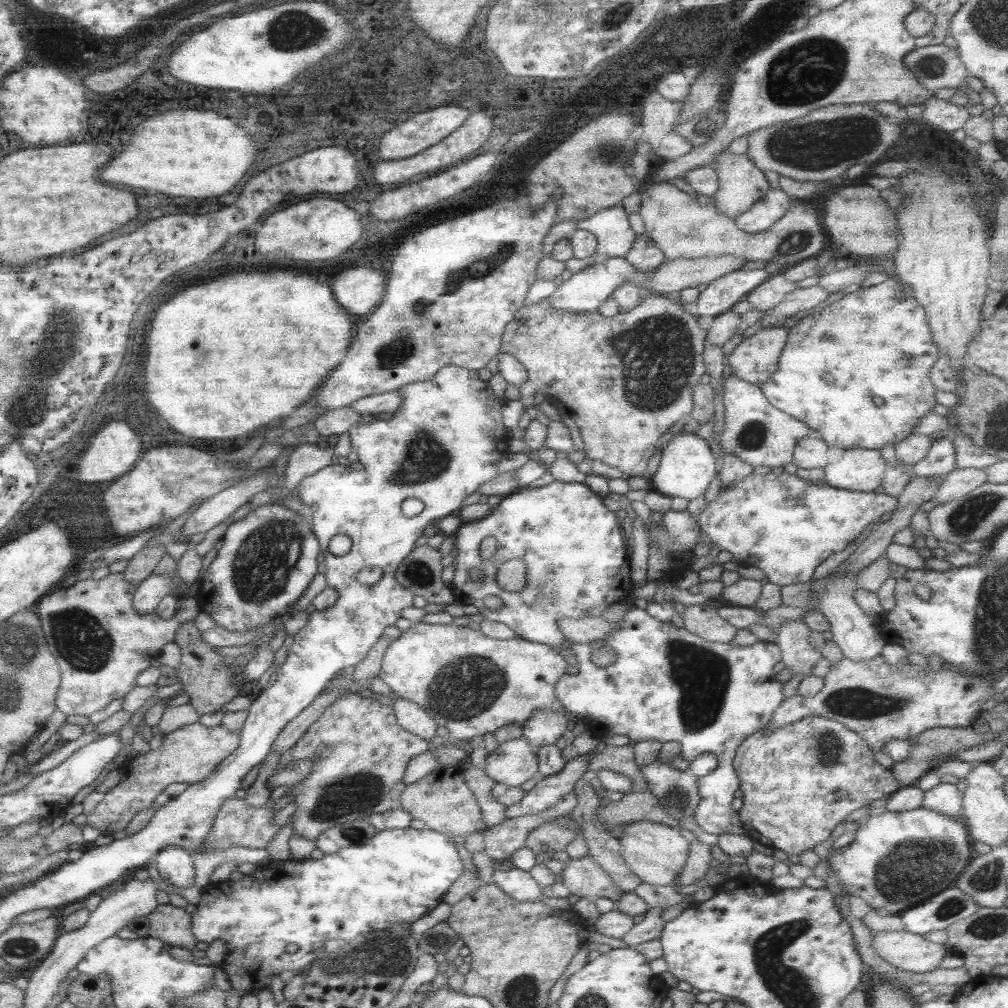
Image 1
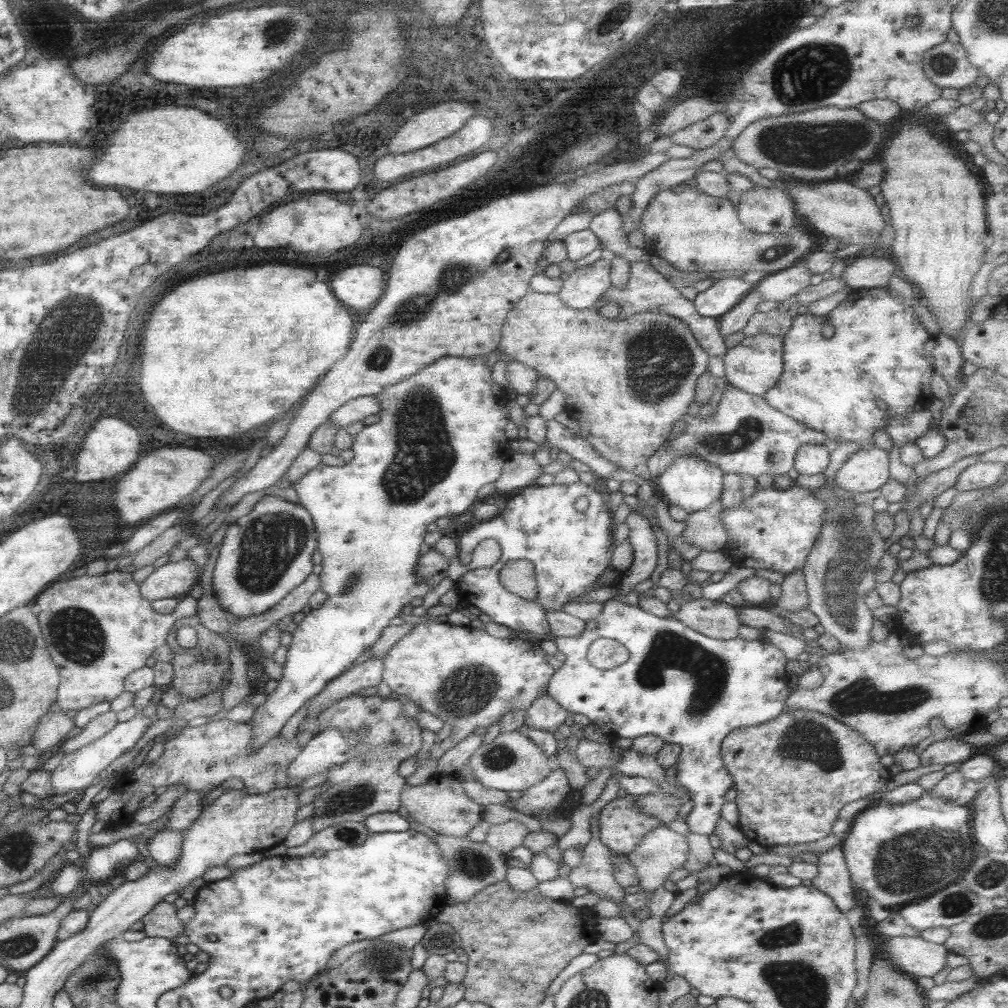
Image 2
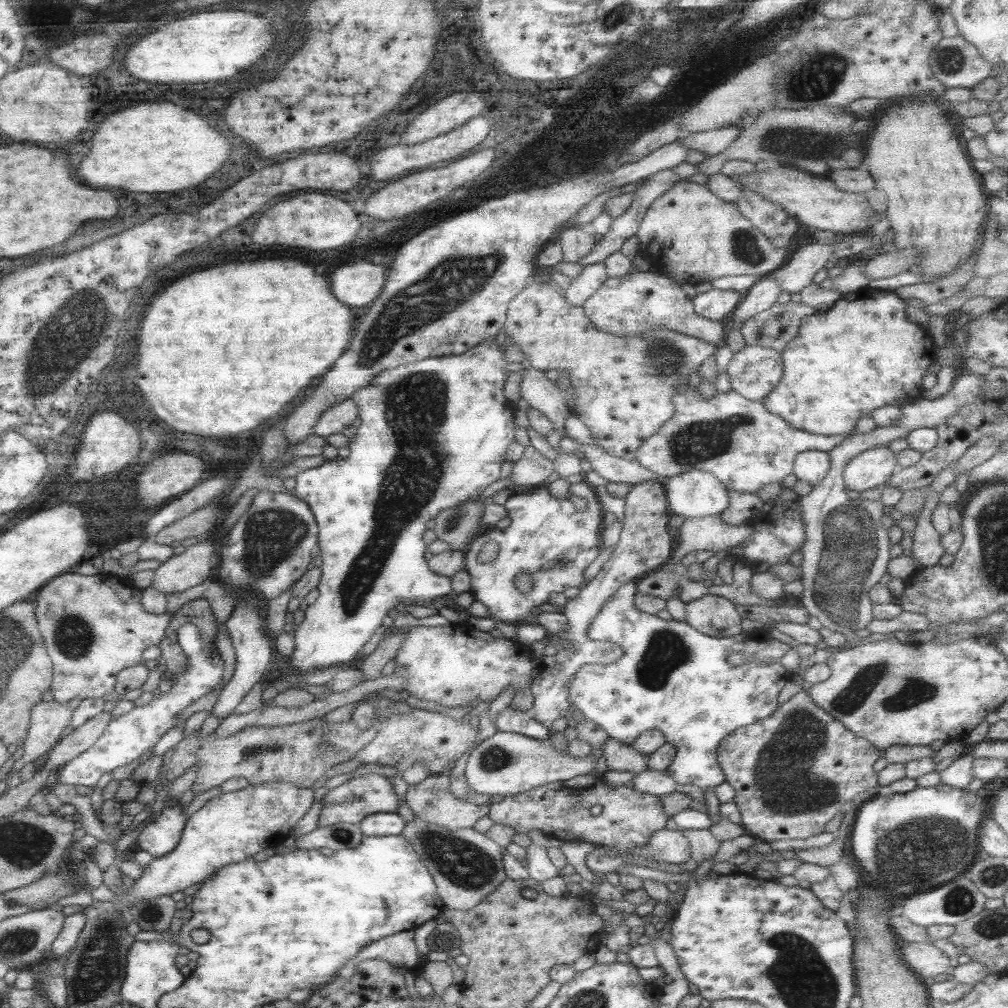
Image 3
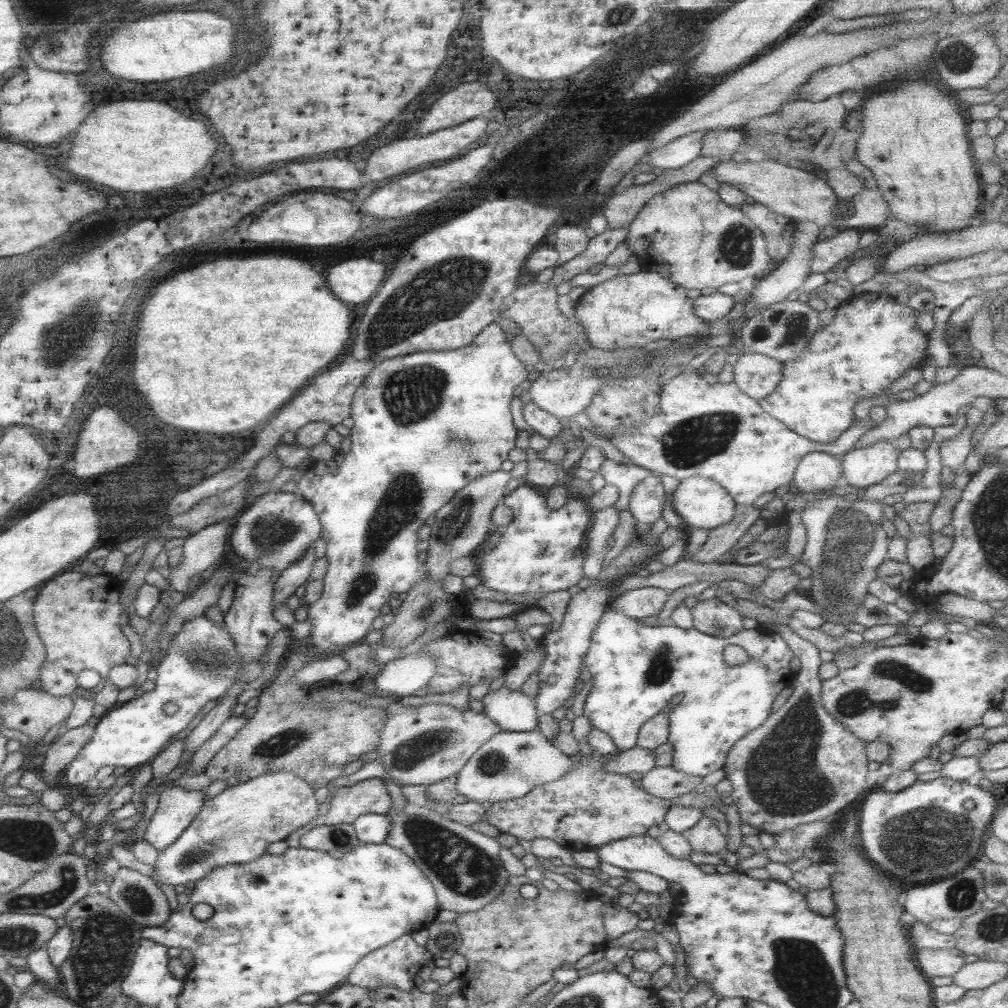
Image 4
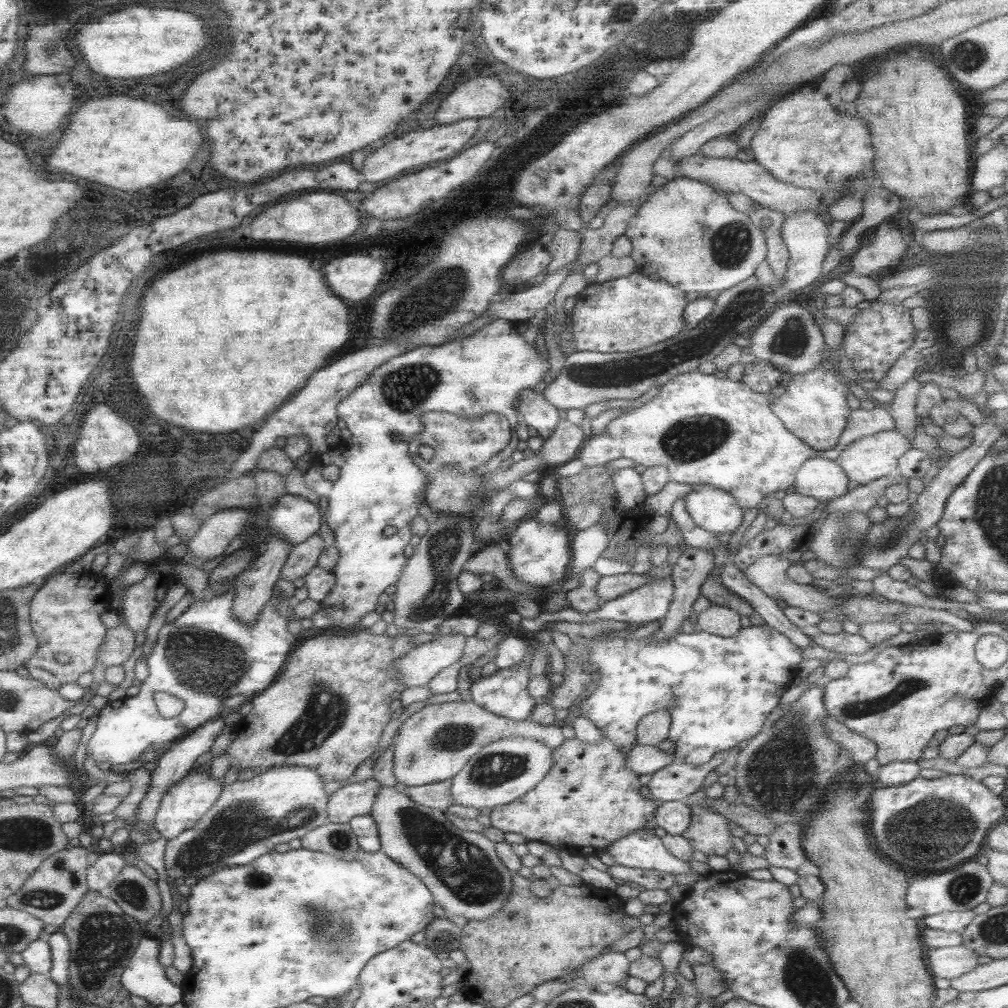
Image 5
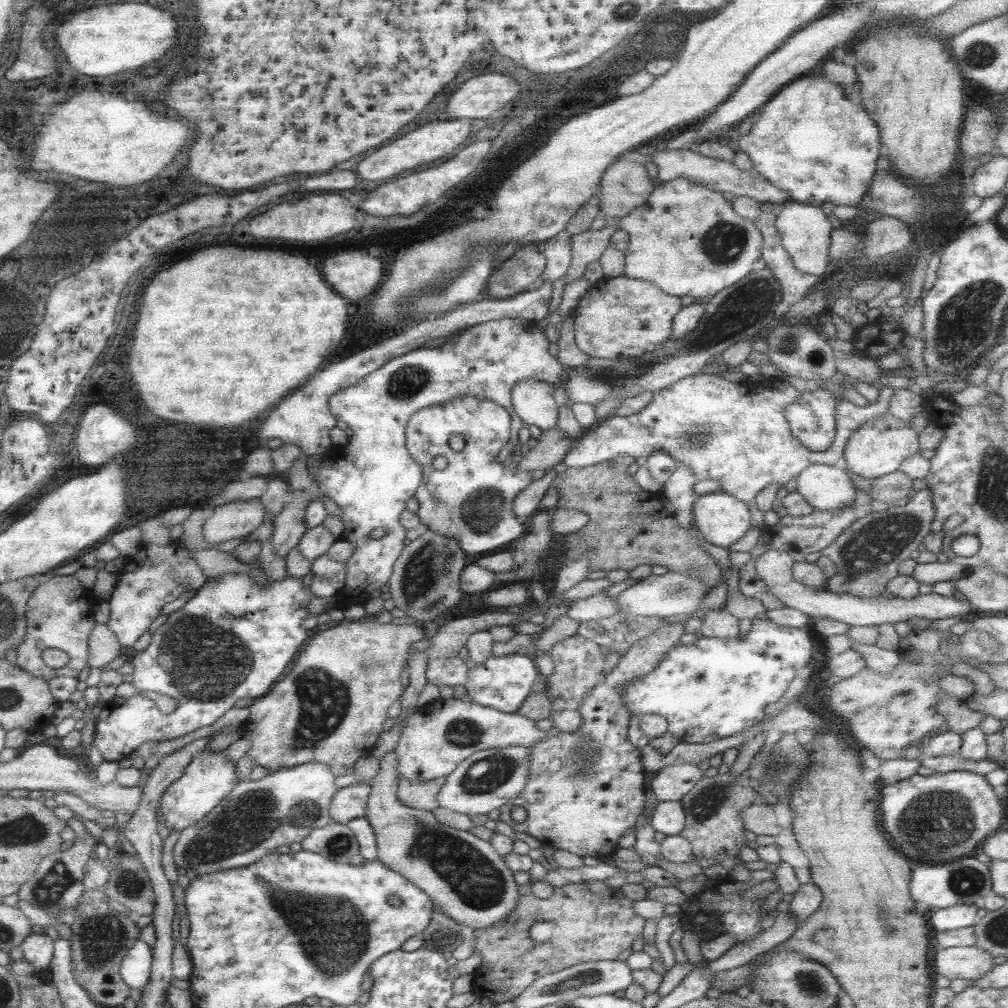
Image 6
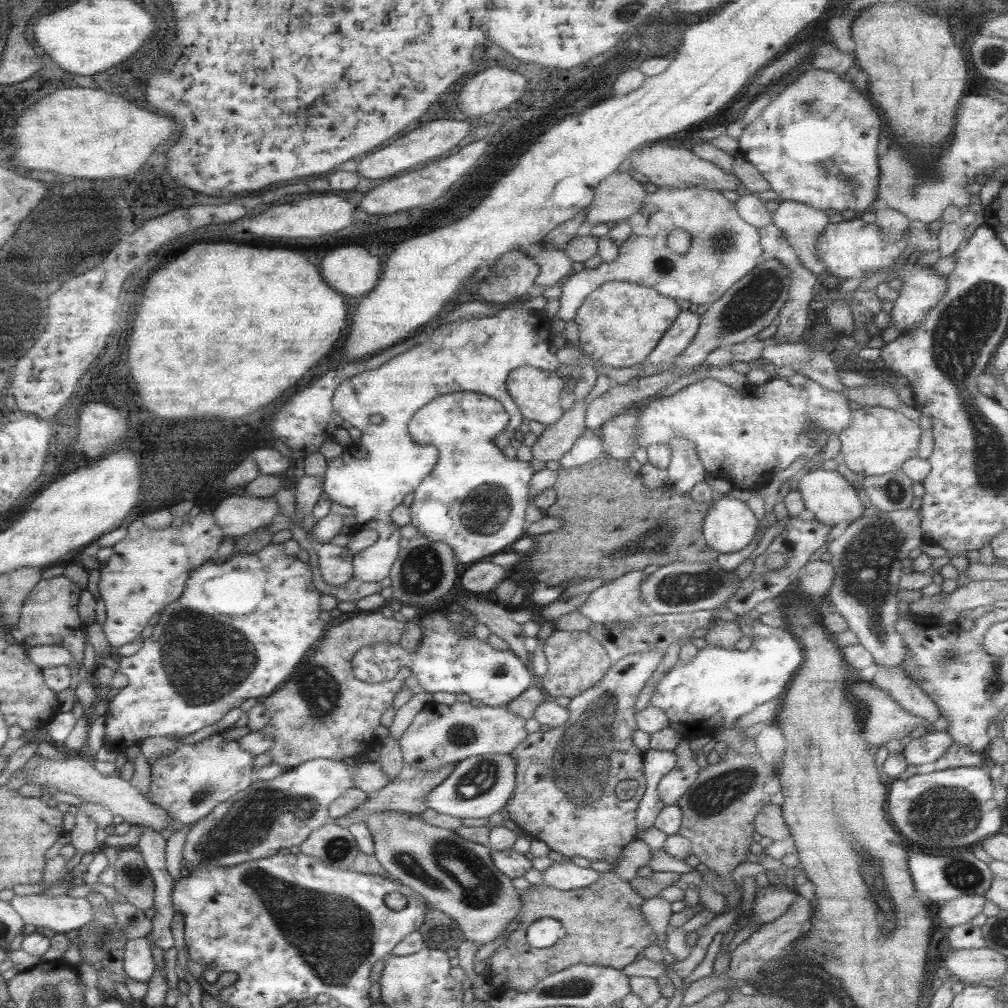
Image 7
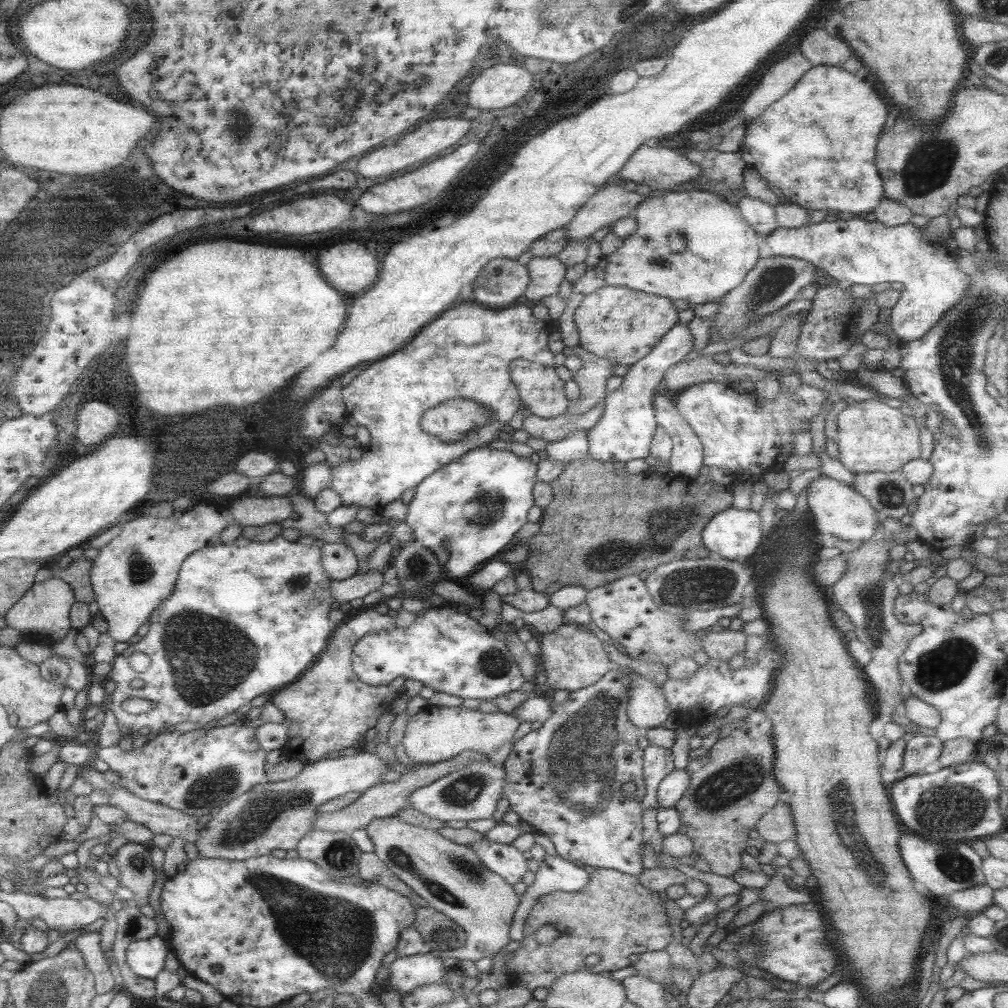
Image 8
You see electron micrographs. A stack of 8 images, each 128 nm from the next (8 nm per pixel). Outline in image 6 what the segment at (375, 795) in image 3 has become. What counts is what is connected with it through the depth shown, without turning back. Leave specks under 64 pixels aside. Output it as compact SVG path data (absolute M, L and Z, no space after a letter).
M369 785L347 786L335 790L328 806L328 817L334 823L343 825L361 818L365 814L369 792Z

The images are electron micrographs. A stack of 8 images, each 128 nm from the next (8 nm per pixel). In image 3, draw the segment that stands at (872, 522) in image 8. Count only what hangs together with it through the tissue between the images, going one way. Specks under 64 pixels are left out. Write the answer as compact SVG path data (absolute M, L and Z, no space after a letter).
M805 450L796 454L790 473L799 482L807 482L815 486L827 474L829 466L828 452Z

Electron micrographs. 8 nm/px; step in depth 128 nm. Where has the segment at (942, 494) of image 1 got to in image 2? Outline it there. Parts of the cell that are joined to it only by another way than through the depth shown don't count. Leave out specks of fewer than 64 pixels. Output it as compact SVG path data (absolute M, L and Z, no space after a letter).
M975 462L959 472L955 484L951 487L954 487L957 493L987 488L1001 478L1003 468L1004 465L997 462Z

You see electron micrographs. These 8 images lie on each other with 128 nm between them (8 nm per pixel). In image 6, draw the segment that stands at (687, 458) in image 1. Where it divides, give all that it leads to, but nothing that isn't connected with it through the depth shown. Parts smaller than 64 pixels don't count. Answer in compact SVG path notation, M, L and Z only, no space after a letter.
M717 491L696 497L692 520L707 542L727 549L750 529L751 517L745 502Z

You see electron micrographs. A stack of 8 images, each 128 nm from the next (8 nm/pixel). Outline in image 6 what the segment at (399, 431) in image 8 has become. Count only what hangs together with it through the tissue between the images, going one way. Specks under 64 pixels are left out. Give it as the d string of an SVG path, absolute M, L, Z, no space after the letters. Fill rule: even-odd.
M500 318L483 322L480 326L467 327L461 334L451 338L451 342L439 348L411 350L384 362L377 370L372 370L355 384L331 394L328 398L327 406L331 416L351 430L351 436L348 436L345 445L334 447L335 452L332 455L322 457L322 468L319 468L313 478L323 496L331 498L341 509L342 514L338 517L342 523L339 540L353 543L353 552L343 564L345 582L336 595L339 608L362 603L372 590L385 584L391 575L393 563L404 546L405 528L399 524L399 517L405 509L405 501L413 496L422 478L419 465L411 459L404 443L405 425L411 414L423 406L437 405L437 402L447 402L463 395L494 402L507 410L511 420L511 438L499 449L496 458L502 462L512 456L511 450L518 444L517 432L523 424L511 406L511 387L523 379L537 379L553 384L558 382L561 376L562 364L549 354L547 338L535 325L525 319ZM377 528L385 530L385 535L370 539L369 532Z

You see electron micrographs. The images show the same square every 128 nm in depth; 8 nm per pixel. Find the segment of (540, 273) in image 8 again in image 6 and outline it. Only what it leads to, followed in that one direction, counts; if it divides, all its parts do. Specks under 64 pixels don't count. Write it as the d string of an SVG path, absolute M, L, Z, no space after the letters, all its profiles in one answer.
M563 230L548 238L543 244L540 253L545 260L544 269L540 274L542 282L552 282L565 274L571 261L570 238L571 234Z

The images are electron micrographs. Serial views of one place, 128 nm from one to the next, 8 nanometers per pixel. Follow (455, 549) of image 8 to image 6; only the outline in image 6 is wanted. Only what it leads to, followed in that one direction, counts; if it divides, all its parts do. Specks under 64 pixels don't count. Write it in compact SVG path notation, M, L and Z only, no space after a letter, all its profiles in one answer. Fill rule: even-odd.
M463 395L463 398L457 398L455 402L416 410L405 425L405 448L411 459L419 465L422 473L421 482L412 496L417 500L418 506L415 516L426 530L441 534L445 538L453 538L470 561L477 556L502 549L504 545L511 544L526 531L526 527L515 519L511 506L514 505L513 499L532 481L532 477L525 470L515 468L513 464L503 467L501 461L496 458L499 449L503 448L509 438L511 438L511 420L507 410L494 402L469 395ZM454 434L459 434L463 438L462 450L453 451L447 445L448 437ZM435 456L443 456L447 460L443 470L435 470L431 465L431 460Z

